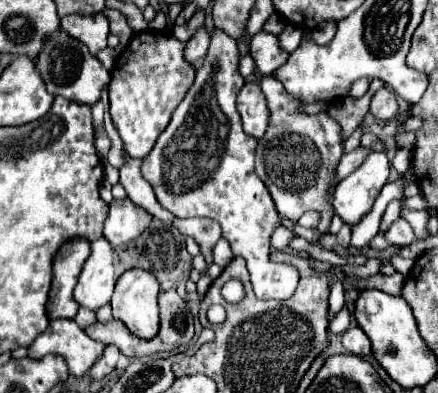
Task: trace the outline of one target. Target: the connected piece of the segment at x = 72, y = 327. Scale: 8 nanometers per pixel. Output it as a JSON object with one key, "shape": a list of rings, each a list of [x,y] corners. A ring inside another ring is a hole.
{"shape":[[[54,319],[50,321],[48,329],[30,345],[28,357],[44,357],[48,353],[60,355],[64,357],[70,373],[80,377],[88,373],[102,351],[104,345],[90,339],[74,319]]]}

